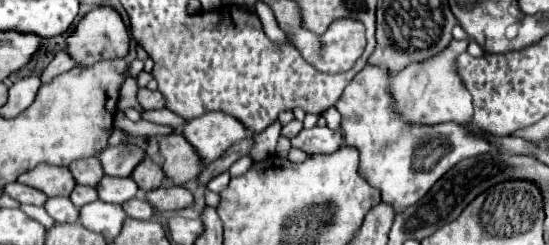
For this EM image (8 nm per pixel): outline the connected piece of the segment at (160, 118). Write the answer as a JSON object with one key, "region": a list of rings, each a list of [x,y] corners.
{"region":[[[162,108],[162,110],[146,110],[142,114],[142,118],[148,120],[148,122],[154,122],[154,124],[170,126],[174,132],[180,132],[182,126],[186,124],[184,118],[180,118],[178,114],[172,114],[172,110],[168,110],[168,108]]]}

